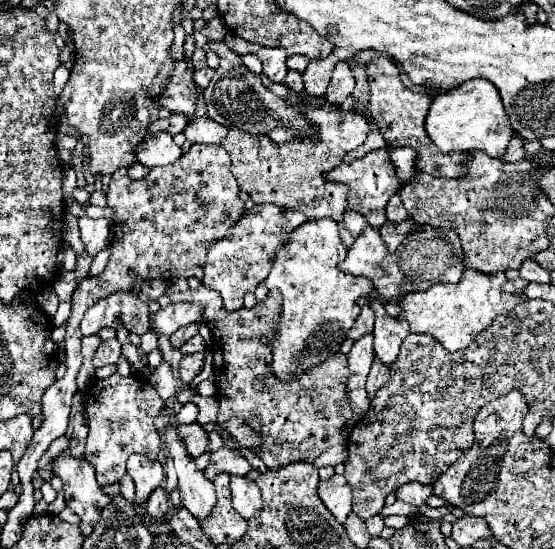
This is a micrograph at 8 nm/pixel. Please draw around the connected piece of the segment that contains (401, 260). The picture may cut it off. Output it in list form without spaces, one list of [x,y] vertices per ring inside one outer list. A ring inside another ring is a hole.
[[[423,224],[423,226],[417,226],[413,232],[409,232],[401,248],[397,248],[397,252],[391,254],[379,236],[379,230],[365,226],[363,232],[353,242],[353,246],[347,250],[347,258],[339,264],[339,268],[343,272],[369,278],[379,296],[383,296],[387,302],[399,304],[401,298],[397,296],[397,290],[407,282],[411,282],[415,290],[423,290],[425,284],[457,282],[461,278],[465,266],[463,266],[461,250],[457,242],[459,240],[455,232],[449,232],[445,236],[443,230],[433,230],[429,224]]]

